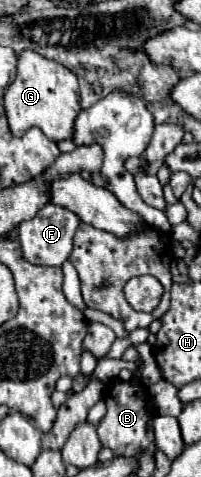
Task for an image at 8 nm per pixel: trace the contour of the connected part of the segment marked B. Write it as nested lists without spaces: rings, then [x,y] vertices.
[[[113,379],[105,397],[107,403],[107,413],[103,421],[97,427],[97,435],[103,447],[109,447],[115,457],[135,457],[139,461],[141,453],[155,455],[155,435],[151,421],[157,415],[157,407],[151,401],[151,393],[145,383],[135,383],[135,381],[123,381],[123,379]]]

